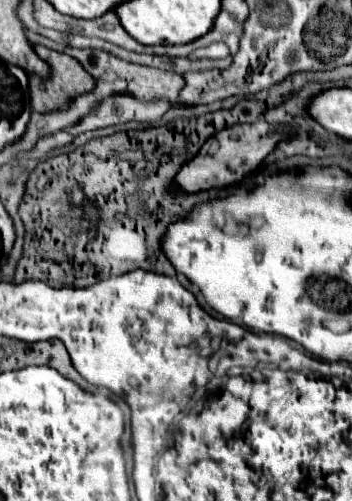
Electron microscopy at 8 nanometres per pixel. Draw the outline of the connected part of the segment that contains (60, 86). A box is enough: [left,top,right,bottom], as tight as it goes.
[29,45,95,113]

